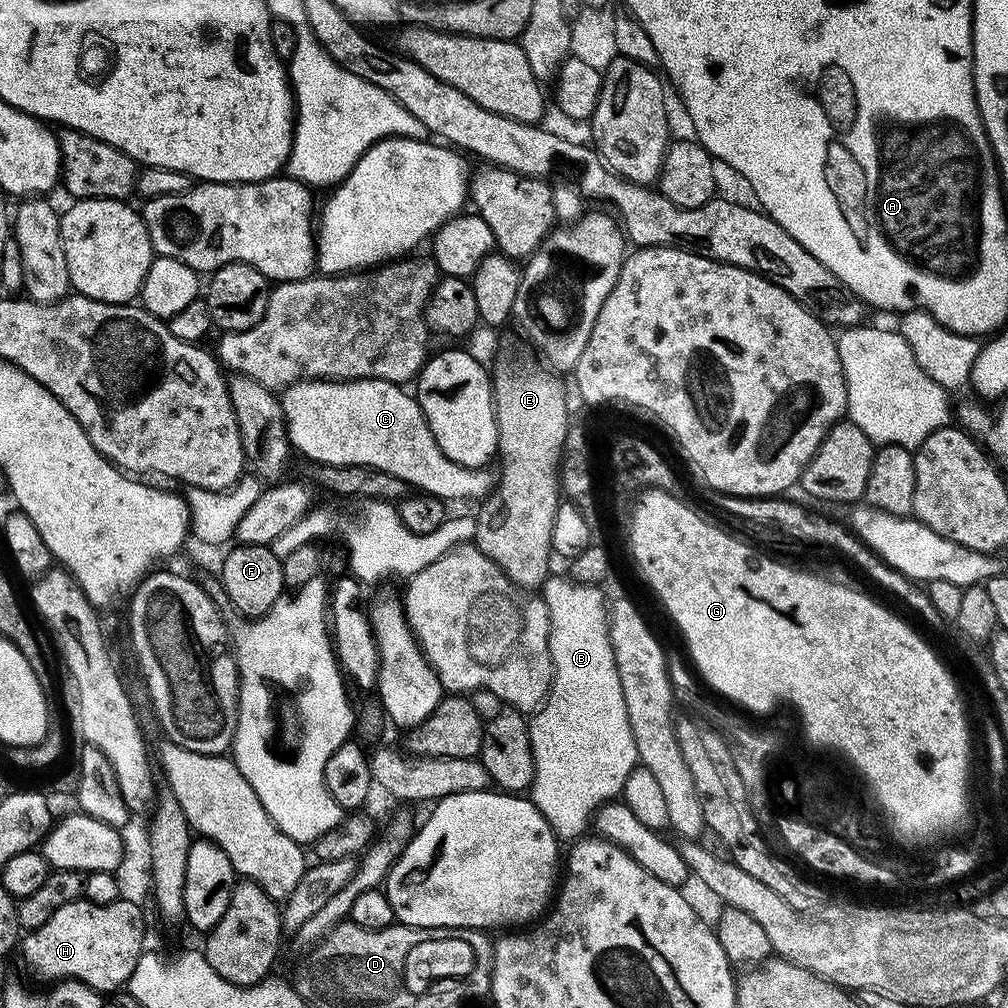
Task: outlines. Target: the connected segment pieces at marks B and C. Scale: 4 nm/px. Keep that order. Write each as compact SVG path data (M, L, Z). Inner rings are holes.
M549 575L542 585L542 599L548 608L548 641L550 642L550 654L552 655L552 688L548 692L548 698L540 705L538 711L531 717L528 733L532 743L532 753L536 763L536 777L532 780L530 799L536 804L542 815L548 819L553 833L561 841L575 841L583 837L584 832L589 831L590 823L595 817L597 808L609 802L615 801L624 791L624 783L630 773L638 766L634 738L631 736L630 721L627 717L626 703L623 698L622 683L619 681L618 666L615 664L615 650L611 646L610 634L608 633L608 608L606 599L600 593L599 587L590 584L577 584L575 580L567 575Z
M299 380L297 384L291 384L289 388L283 389L280 396L280 405L284 408L284 424L288 428L288 443L292 445L297 453L309 456L309 461L317 464L357 464L358 466L370 466L378 470L386 470L386 474L394 474L394 478L402 478L413 489L429 496L436 496L439 500L451 502L451 500L477 500L483 501L491 493L494 487L494 476L488 473L487 467L467 468L442 454L434 434L424 417L424 411L420 409L415 395L407 387L399 384L391 384L385 380Z

